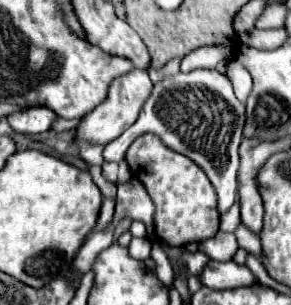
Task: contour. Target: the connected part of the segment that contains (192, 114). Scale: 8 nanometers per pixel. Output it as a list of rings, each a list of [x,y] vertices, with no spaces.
[[[192,70],[164,78],[154,86],[152,96],[144,104],[138,120],[121,136],[104,146],[106,162],[120,162],[132,140],[144,132],[156,134],[168,148],[194,160],[210,178],[218,192],[218,210],[224,214],[236,202],[236,174],[238,174],[238,146],[244,128],[244,104],[234,96],[232,82],[226,74],[216,70]]]

